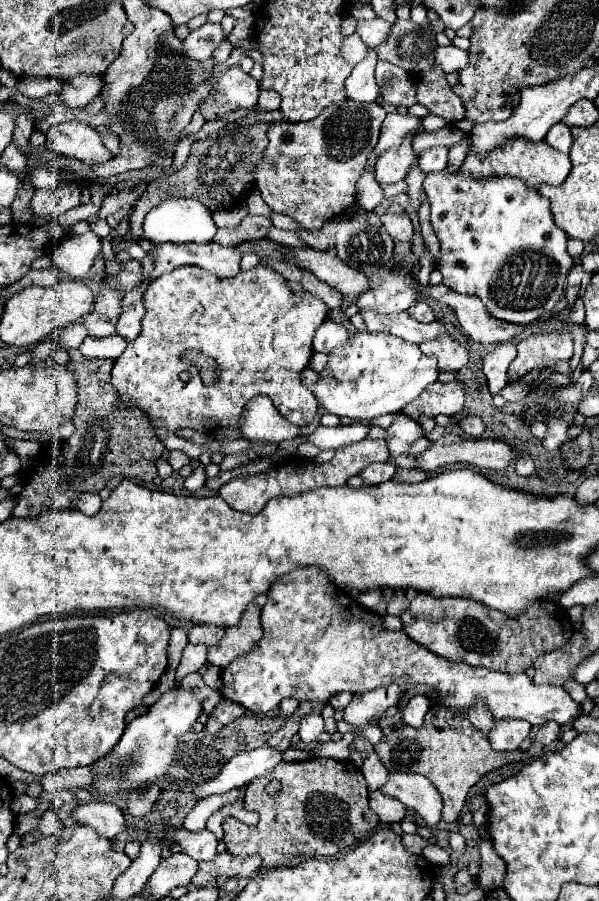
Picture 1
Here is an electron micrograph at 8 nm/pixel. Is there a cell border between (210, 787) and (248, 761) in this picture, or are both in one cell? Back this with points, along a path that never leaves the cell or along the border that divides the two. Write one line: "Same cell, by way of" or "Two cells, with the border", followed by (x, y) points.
Same cell, by way of (232, 776)

